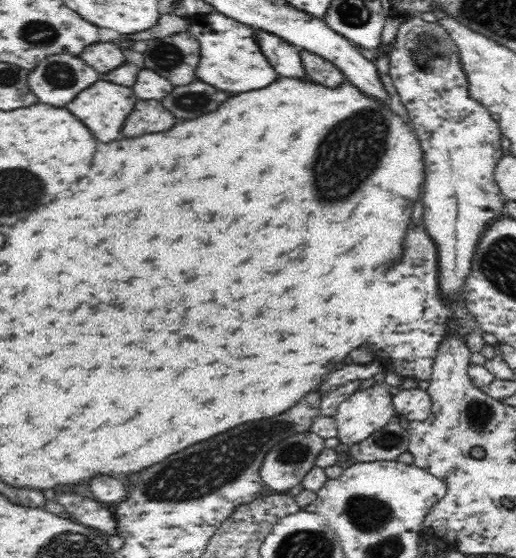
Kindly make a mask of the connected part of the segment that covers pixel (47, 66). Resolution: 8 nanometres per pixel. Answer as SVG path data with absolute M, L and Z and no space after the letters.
M54 55L44 59L28 75L28 84L38 100L56 108L72 102L82 90L98 82L102 74L87 65L81 57Z

